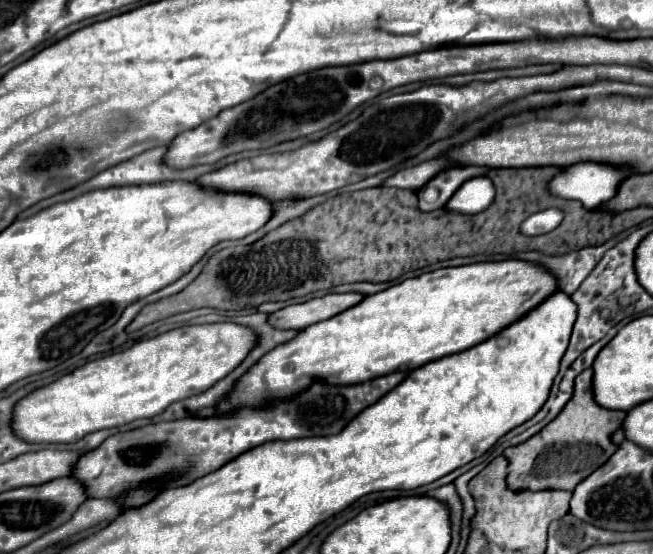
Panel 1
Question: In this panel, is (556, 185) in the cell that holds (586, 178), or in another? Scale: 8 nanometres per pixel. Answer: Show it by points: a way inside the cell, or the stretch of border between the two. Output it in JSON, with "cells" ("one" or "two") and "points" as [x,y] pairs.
{"cells":"one","points":[[571,188]]}

